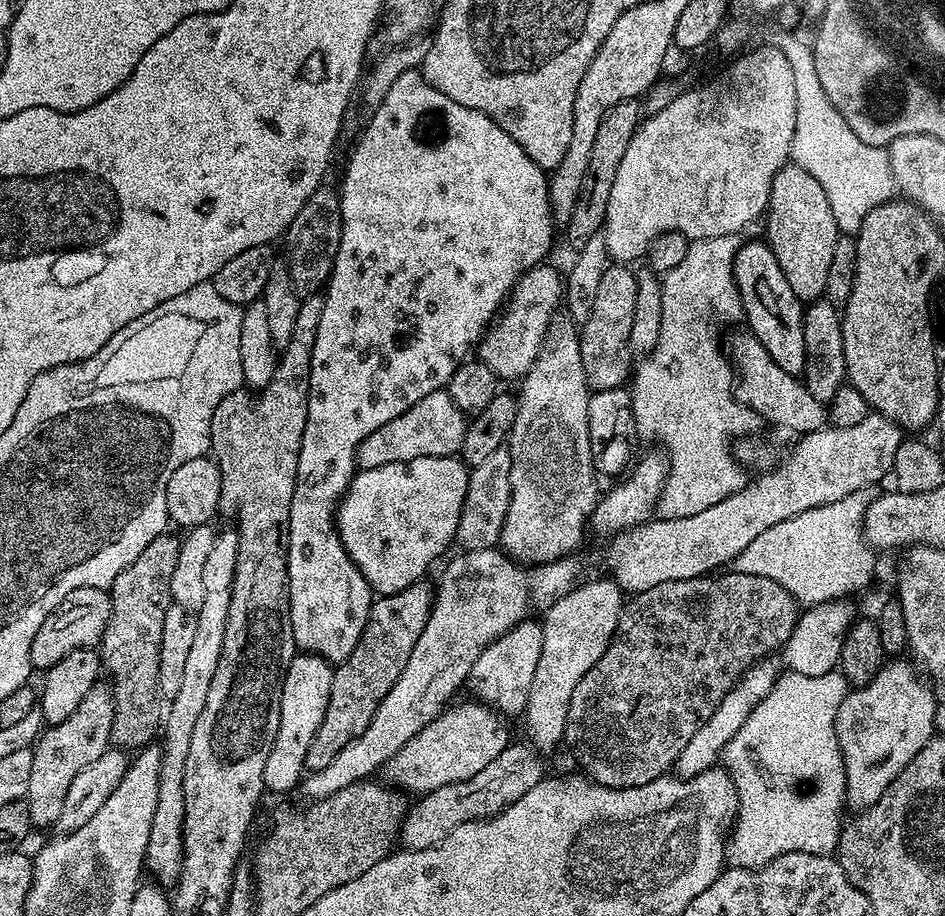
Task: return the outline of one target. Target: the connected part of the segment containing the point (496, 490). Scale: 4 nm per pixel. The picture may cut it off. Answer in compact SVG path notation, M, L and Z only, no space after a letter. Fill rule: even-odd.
M505 446L494 450L479 466L474 466L468 473L466 502L462 502L462 514L458 522L455 543L465 552L486 550L500 544L502 526L510 510L510 450Z

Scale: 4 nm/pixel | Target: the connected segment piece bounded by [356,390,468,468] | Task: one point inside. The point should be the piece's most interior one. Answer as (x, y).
(432, 427)

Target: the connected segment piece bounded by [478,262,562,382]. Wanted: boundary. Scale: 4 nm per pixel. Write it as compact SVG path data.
M545 262L536 265L530 271L525 272L522 277L522 288L524 284L524 301L513 299L510 307L507 307L499 317L498 322L493 323L484 333L483 340L478 345L478 359L501 381L519 381L530 370L530 366L536 361L536 355L540 353L540 348L544 344L544 336L548 333L549 326L552 325L554 317L557 315L556 307L562 304L562 276L555 272L550 266L551 263Z

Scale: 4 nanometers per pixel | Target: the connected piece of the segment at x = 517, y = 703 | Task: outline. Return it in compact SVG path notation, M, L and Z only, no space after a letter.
M529 618L521 622L521 624L516 624L508 630L506 634L502 634L498 637L495 642L490 646L486 646L486 650L482 650L482 654L478 654L478 662L474 662L472 667L472 673L468 675L467 683L472 684L472 692L477 701L482 704L487 704L489 708L503 714L505 717L516 716L519 717L523 713L524 707L528 704L528 695L530 694L530 686L534 682L534 670L538 670L538 657L542 654L542 630L544 629L543 623L539 619Z

